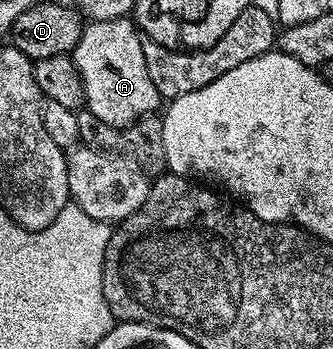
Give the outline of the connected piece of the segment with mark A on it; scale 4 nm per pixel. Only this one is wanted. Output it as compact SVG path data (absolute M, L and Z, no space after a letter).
M129 16L117 17L111 21L90 21L83 28L72 54L76 71L82 76L86 96L85 108L92 115L96 115L96 119L104 119L104 123L117 129L131 125L141 117L149 117L159 112L160 98L156 83L152 83L152 78L148 76L148 63L144 63L142 43L140 30Z

